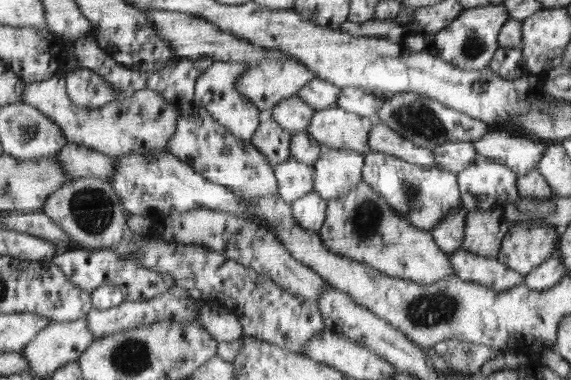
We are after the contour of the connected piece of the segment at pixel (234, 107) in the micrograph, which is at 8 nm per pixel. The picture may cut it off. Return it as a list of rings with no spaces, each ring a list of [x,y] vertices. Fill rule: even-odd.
[[[214,61],[204,74],[198,76],[196,86],[194,86],[193,103],[201,108],[206,108],[214,120],[218,121],[218,124],[225,125],[225,128],[234,136],[238,136],[240,140],[252,140],[260,128],[261,119],[264,116],[252,100],[246,100],[246,96],[242,96],[238,92],[238,79],[242,78],[242,74],[245,74],[246,70],[249,70],[246,62]]]

